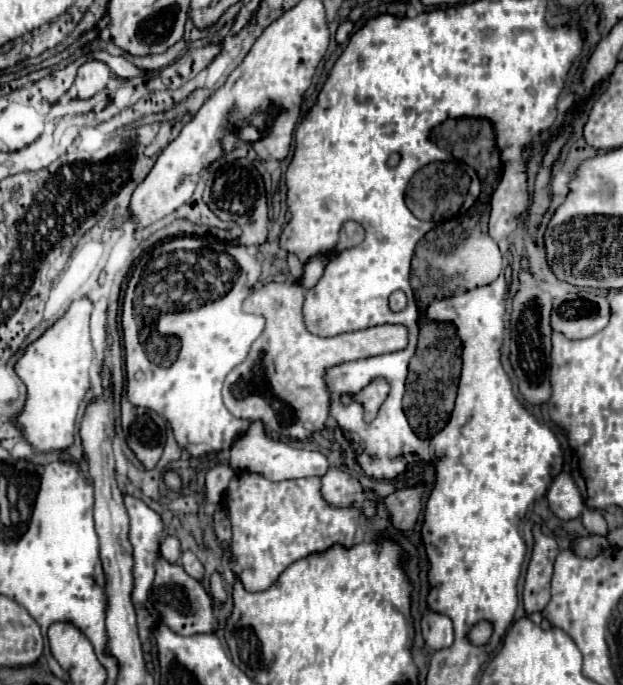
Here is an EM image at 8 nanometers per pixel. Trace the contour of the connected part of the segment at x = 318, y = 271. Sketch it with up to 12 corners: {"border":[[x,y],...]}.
{"border":[[308,260],[304,286],[314,288],[324,272],[322,260]]}

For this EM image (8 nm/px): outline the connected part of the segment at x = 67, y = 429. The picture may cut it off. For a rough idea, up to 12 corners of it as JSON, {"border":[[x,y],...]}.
{"border":[[92,302],[16,362],[28,388],[18,424],[40,452],[74,440],[90,388]]}

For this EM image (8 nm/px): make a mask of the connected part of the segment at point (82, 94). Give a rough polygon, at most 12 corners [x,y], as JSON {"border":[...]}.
{"border":[[92,60],[78,68],[74,86],[80,100],[106,88],[110,68]]}

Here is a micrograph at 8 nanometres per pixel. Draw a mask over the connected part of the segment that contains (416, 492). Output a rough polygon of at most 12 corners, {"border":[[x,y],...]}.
{"border":[[416,484],[382,498],[392,524],[404,534],[422,508],[424,486]]}

